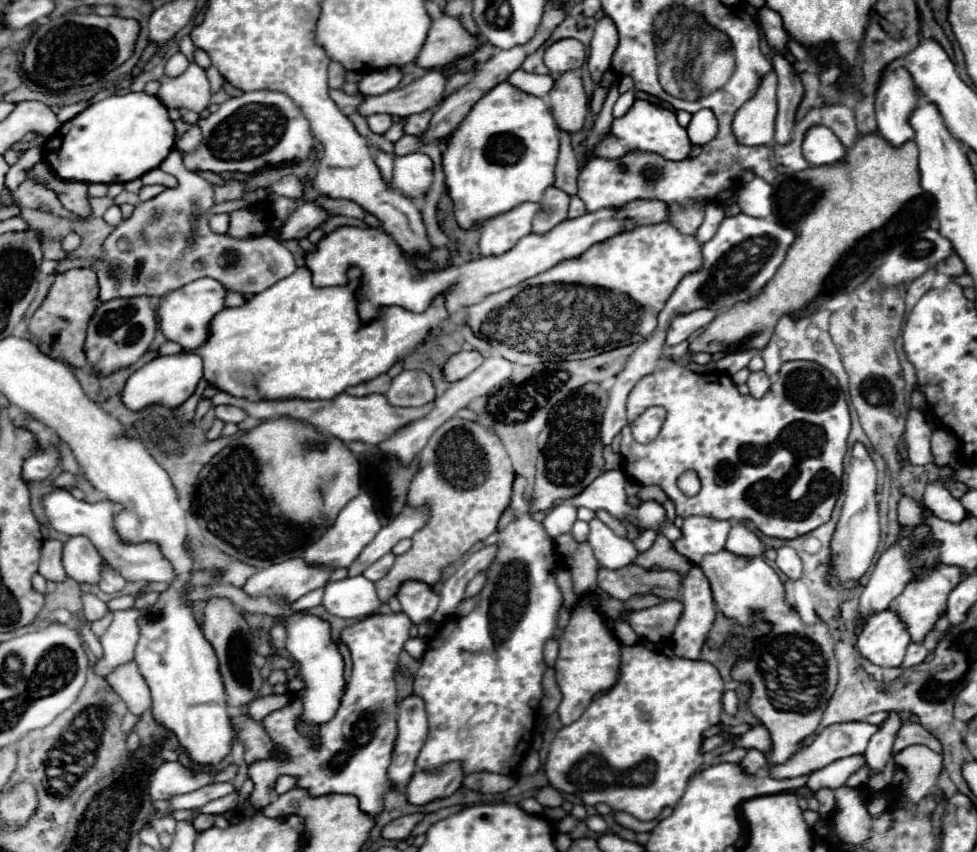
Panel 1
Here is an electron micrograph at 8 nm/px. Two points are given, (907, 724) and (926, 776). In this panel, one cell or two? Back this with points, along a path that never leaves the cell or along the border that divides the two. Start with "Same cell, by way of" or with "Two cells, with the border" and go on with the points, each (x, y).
Two cells, with the border (894, 755), (898, 752), (901, 752), (904, 748), (913, 745), (924, 745), (930, 748), (930, 750), (933, 750), (934, 752), (941, 753)

